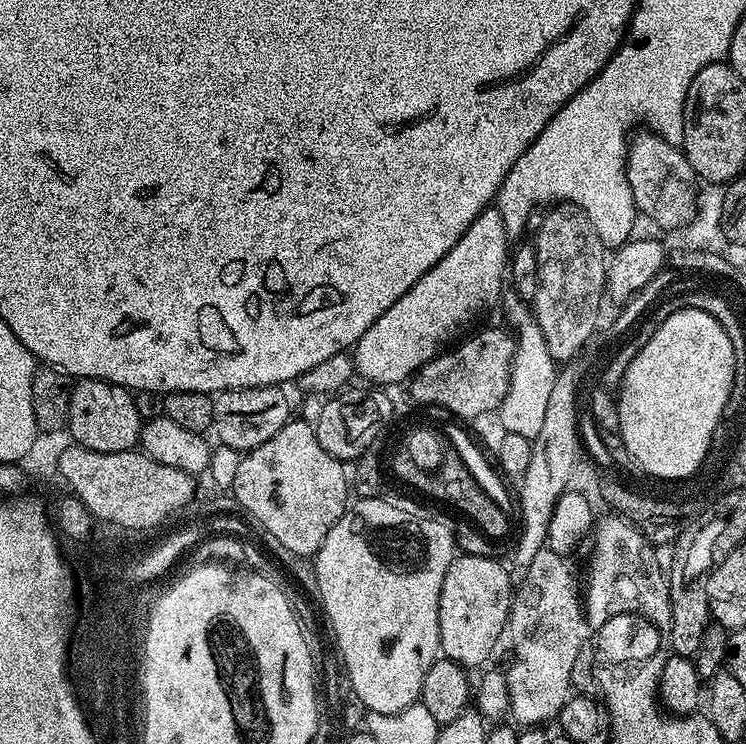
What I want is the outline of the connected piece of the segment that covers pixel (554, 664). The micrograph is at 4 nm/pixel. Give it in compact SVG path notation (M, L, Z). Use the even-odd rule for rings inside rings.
M542 547L527 570L528 586L519 586L513 595L506 630L516 661L505 675L511 719L524 728L536 728L559 717L562 706L572 695L574 661L587 641L586 629L582 627L586 619L584 608L566 562L563 555Z

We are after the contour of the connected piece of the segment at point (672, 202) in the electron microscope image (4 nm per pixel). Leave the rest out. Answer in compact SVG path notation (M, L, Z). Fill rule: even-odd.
M651 130L641 133L641 136L633 135L628 146L628 181L637 209L660 228L683 229L691 225L698 211L696 171L677 145L666 142Z

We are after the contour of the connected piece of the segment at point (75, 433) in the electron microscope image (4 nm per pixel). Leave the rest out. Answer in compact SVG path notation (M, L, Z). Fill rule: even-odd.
M77 379L70 388L70 410L66 432L73 436L75 443L82 448L88 448L92 452L126 452L137 447L140 430L142 427L142 415L136 409L133 393L126 388L119 388L105 380L81 380Z

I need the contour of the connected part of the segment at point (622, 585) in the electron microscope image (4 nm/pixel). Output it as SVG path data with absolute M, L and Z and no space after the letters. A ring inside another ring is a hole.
M608 514L610 516L606 517L604 521L597 523L594 528L594 537L596 536L596 541L592 544L592 561L588 564L588 602L586 598L586 604L589 608L609 608L609 613L612 614L635 614L637 617L651 620L657 628L664 630L669 627L671 622L671 590L669 588L669 577L666 575L665 569L660 569L660 564L656 561L656 552L652 549L652 544L648 541L649 537L645 535L644 532L640 530L631 521L625 519L619 514Z

